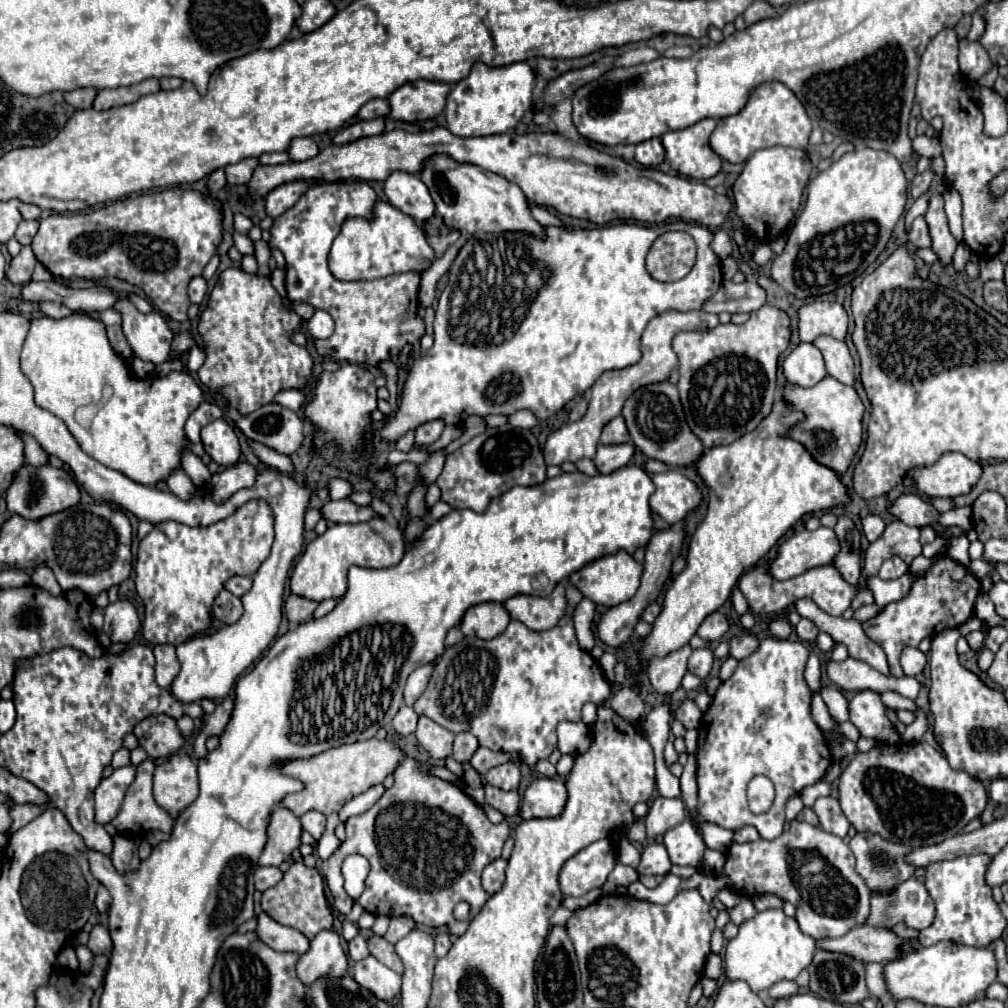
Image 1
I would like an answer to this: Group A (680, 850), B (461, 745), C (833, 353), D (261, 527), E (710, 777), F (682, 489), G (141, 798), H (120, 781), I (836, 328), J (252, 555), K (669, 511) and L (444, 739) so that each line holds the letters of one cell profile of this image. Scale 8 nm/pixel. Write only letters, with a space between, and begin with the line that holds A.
A
B
C
D J
E
F K
G
H
I
L

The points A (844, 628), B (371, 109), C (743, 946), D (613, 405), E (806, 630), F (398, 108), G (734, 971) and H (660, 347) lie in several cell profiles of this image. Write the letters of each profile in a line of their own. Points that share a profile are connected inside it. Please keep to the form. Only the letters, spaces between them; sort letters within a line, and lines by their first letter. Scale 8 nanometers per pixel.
A
B
C G
D H
E
F

